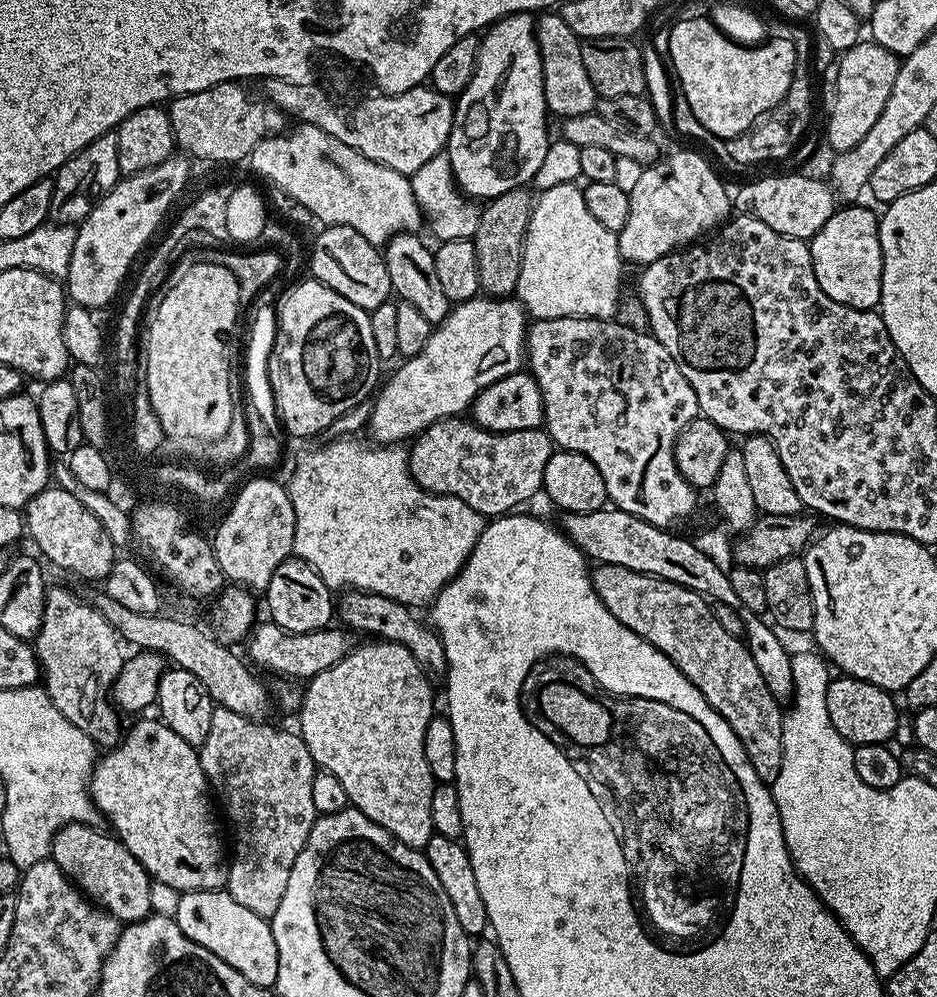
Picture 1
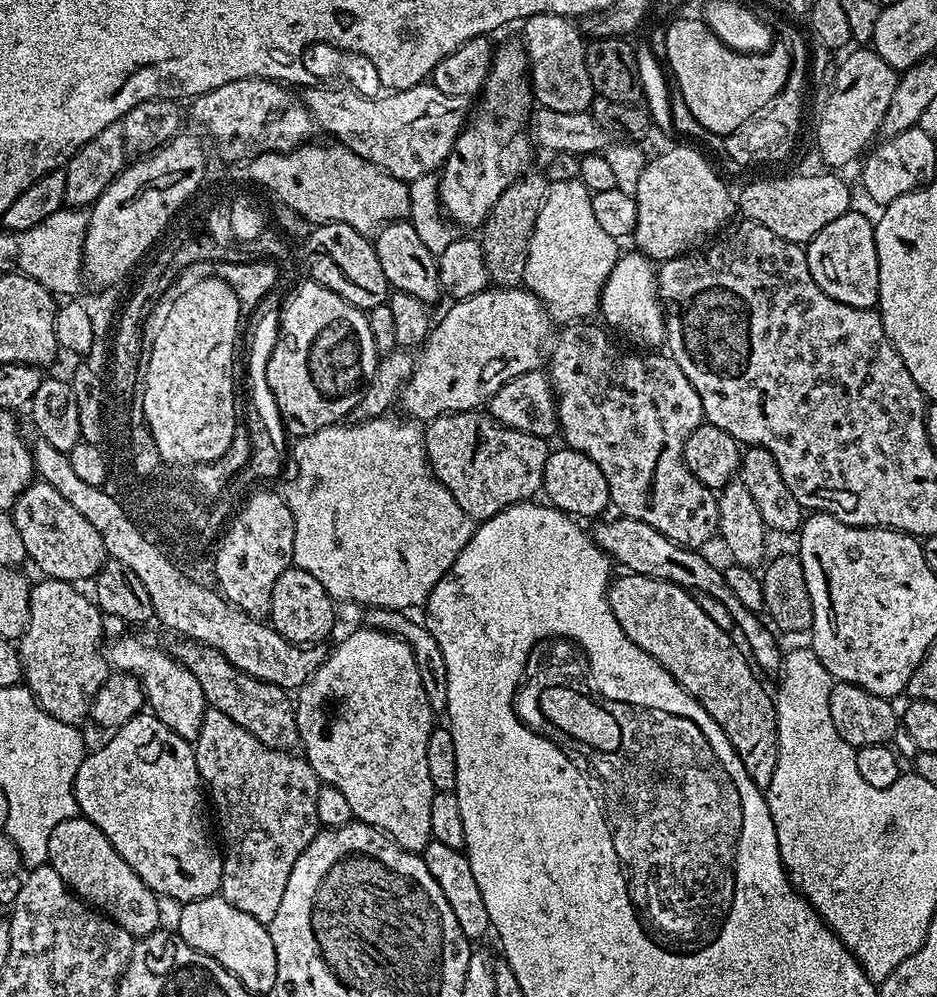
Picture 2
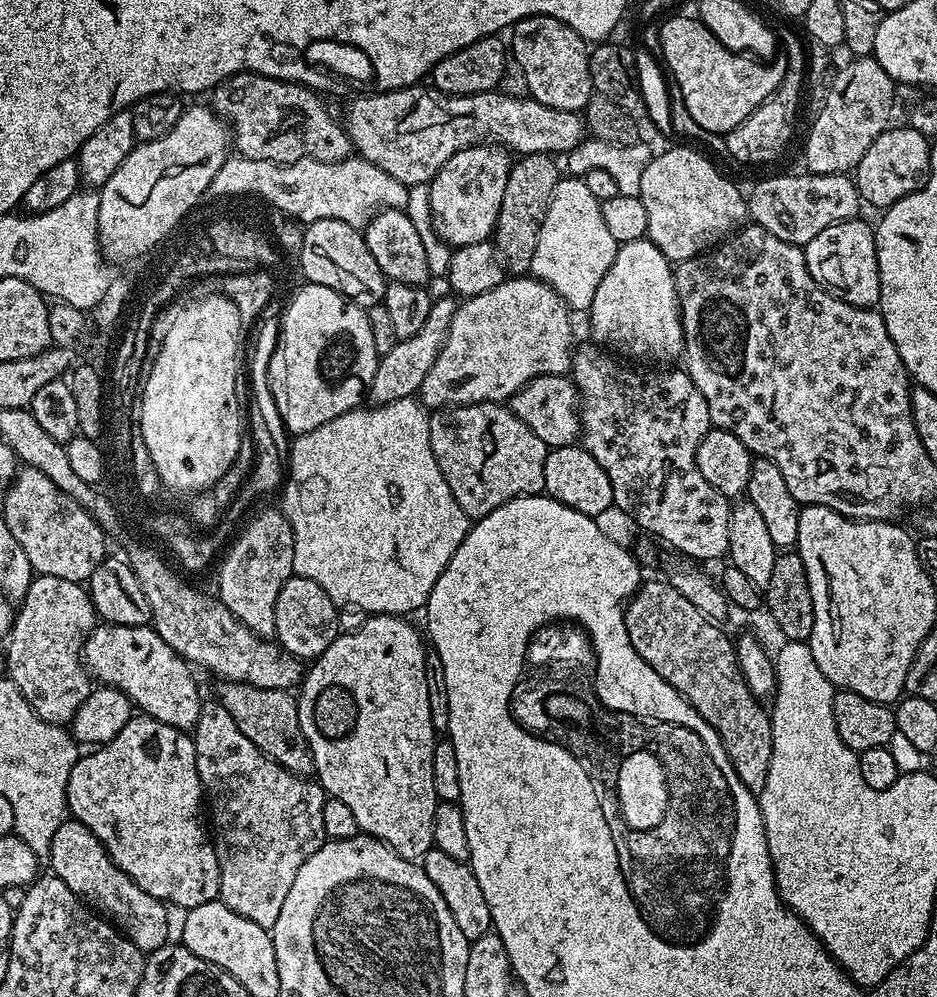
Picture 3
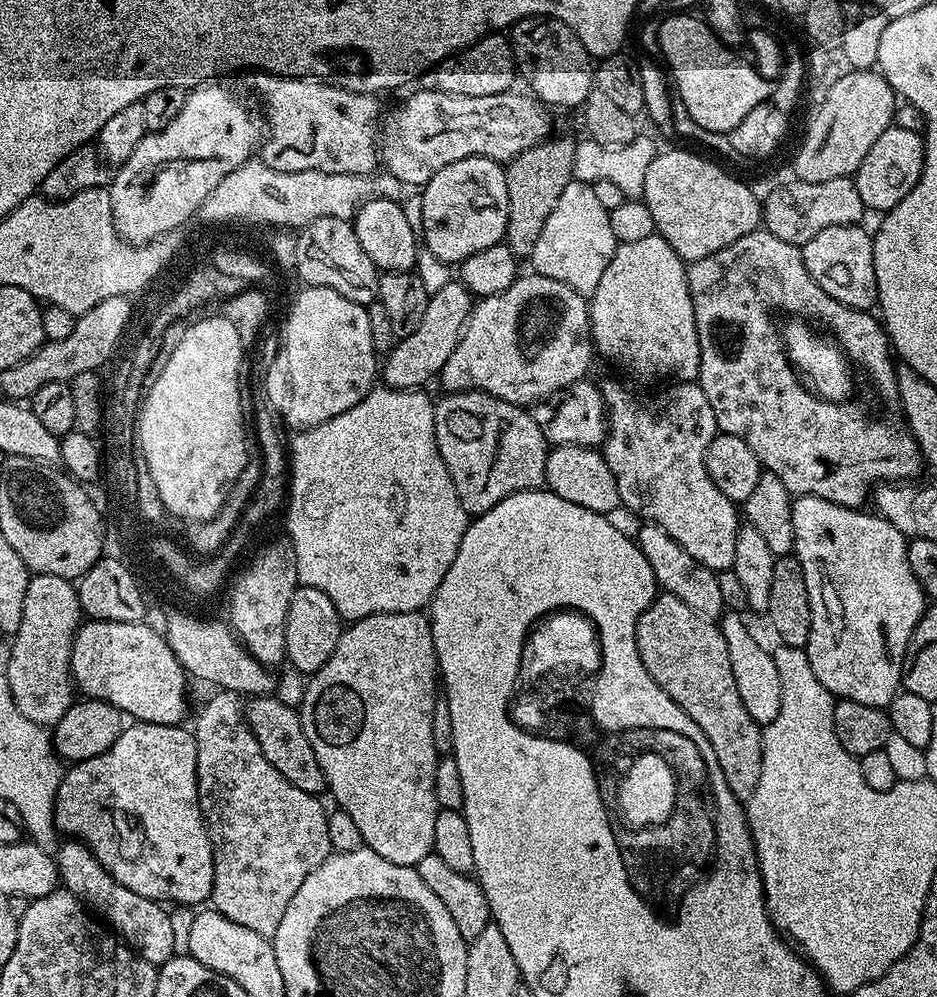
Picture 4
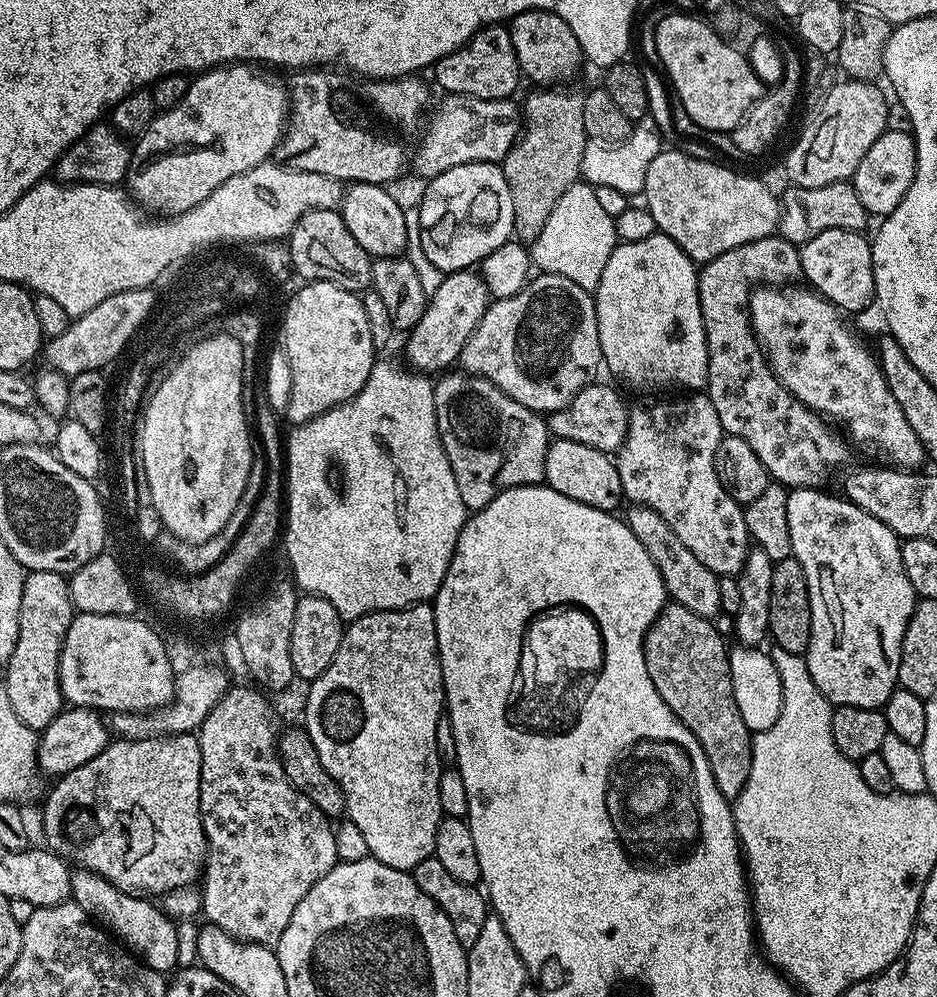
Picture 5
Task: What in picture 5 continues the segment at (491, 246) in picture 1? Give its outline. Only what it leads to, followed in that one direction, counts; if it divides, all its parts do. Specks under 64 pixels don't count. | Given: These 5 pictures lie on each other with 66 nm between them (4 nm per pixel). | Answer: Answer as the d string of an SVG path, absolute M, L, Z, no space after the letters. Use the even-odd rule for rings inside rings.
M532 90L528 101L522 104L522 120L526 127L516 141L516 145L506 154L502 161L504 177L510 186L510 198L514 198L514 236L517 241L531 242L542 234L542 226L546 226L546 218L550 218L550 210L570 190L572 184L581 179L580 167L586 146L590 143L586 134L586 118L584 117L584 96L568 90Z

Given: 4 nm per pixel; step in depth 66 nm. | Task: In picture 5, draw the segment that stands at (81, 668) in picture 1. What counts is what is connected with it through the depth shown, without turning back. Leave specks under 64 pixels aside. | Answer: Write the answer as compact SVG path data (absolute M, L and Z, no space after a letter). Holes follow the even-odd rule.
M28 572L22 586L22 614L18 626L18 646L14 646L14 654L8 659L8 666L3 673L2 687L6 690L10 706L14 714L26 726L30 726L33 732L43 732L50 722L65 707L66 701L60 693L60 679L58 678L58 662L62 642L66 638L66 630L70 626L74 615L72 599L68 590L68 580L59 572Z

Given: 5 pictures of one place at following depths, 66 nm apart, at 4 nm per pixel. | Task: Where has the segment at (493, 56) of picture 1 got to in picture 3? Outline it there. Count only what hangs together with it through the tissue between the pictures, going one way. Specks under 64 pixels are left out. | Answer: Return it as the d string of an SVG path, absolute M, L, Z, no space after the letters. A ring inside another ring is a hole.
M485 142L458 150L458 154L454 154L454 158L450 158L446 166L438 170L436 177L430 181L428 205L434 217L432 225L443 243L457 249L488 240L495 233L498 210L502 206L502 194L506 194L506 178L513 163L513 157L503 147Z

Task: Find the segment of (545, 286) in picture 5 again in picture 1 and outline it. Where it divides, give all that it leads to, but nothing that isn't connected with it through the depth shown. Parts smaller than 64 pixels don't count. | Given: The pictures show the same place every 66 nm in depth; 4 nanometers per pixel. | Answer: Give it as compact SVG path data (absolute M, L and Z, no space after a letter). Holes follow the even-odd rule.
M477 298L457 303L448 317L433 327L430 342L426 342L418 354L407 357L404 365L388 382L383 383L375 395L367 426L367 431L372 432L371 439L377 445L408 442L425 432L434 422L467 413L478 394L486 390L490 382L498 382L498 378L521 371L526 360L529 323L523 304L515 298Z

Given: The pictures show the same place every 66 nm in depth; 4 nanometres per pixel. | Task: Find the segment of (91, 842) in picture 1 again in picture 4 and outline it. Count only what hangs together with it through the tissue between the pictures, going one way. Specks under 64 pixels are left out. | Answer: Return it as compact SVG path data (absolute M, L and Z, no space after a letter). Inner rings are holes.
M75 838L65 839L59 845L54 859L59 883L67 891L76 895L81 904L87 906L93 913L101 912L105 916L103 919L119 933L124 943L137 956L141 956L146 962L157 966L172 959L174 950L173 927L169 909L163 903L150 898L142 898L142 894L134 894L134 890L126 890L126 886L118 883L101 866L96 855Z

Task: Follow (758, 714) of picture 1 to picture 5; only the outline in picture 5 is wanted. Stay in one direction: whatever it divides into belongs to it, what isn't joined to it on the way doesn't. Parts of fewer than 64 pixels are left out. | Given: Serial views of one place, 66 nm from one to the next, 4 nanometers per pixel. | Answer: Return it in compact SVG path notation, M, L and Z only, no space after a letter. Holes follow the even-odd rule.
M669 602L665 604L660 611L660 617L654 621L644 636L644 657L646 670L650 670L650 682L654 682L654 690L662 694L662 702L666 702L672 713L692 731L694 738L698 738L710 762L714 782L718 782L718 790L722 790L728 801L735 802L750 778L754 733L743 722L741 711L734 702L728 661L730 648L728 644L724 645L724 642L726 642L725 637L720 634L713 621L694 614L694 610L686 610L686 606Z

